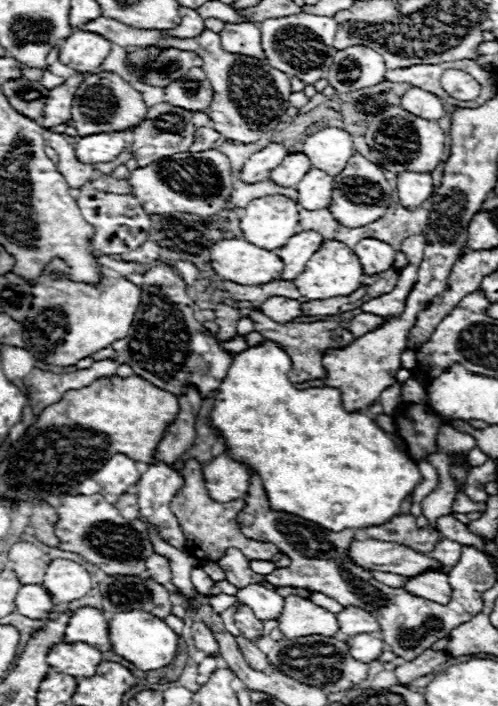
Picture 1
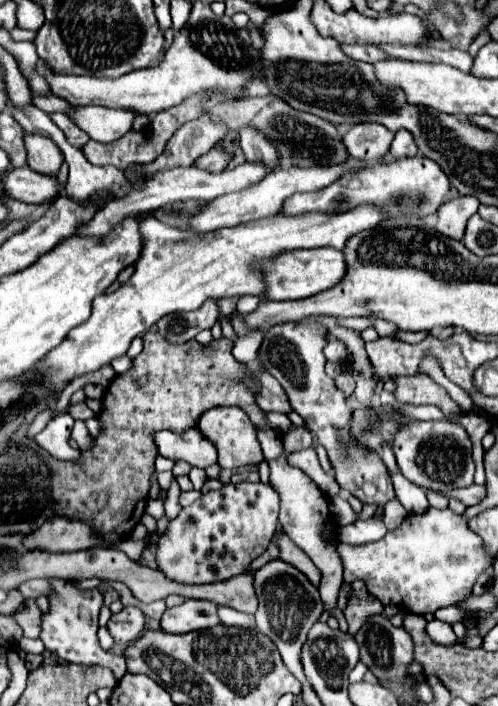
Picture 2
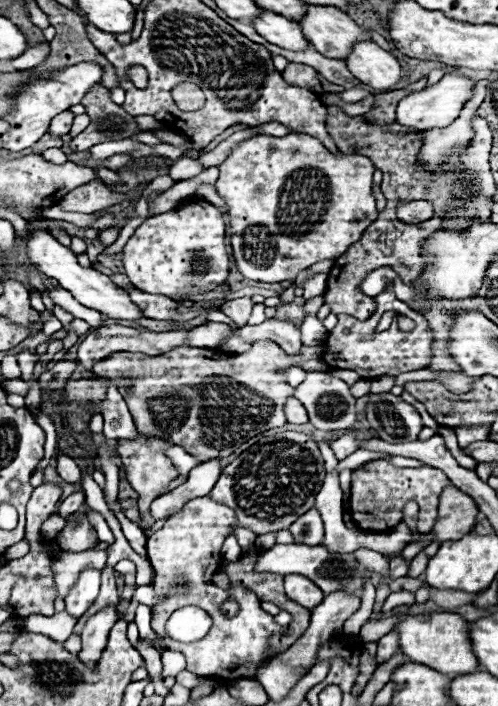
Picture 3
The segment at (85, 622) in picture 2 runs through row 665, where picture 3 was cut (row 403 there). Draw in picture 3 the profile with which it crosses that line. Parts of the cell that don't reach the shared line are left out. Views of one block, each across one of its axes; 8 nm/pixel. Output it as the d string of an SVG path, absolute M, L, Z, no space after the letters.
M114 383L109 384L107 398L98 410L104 418L103 435L106 439L132 440L138 436L128 406Z

